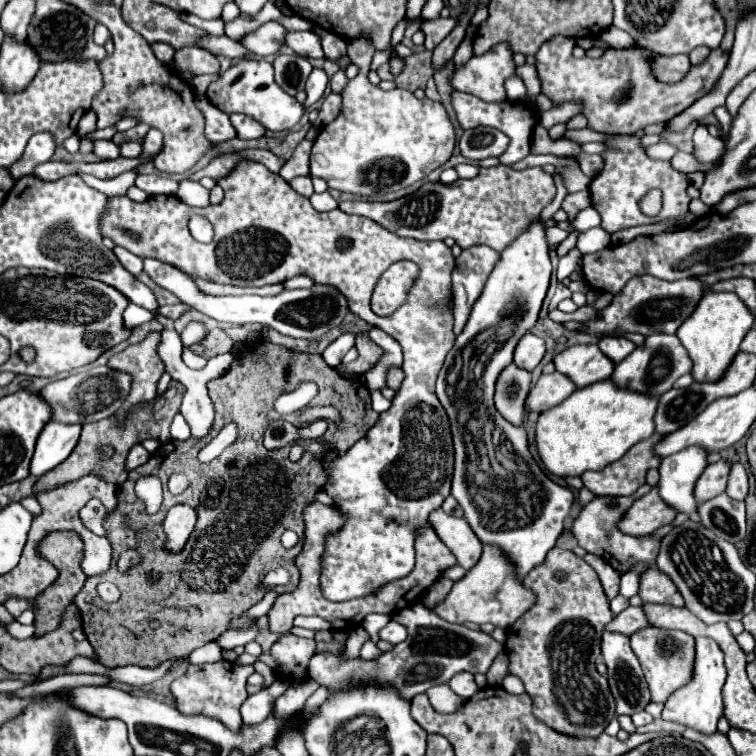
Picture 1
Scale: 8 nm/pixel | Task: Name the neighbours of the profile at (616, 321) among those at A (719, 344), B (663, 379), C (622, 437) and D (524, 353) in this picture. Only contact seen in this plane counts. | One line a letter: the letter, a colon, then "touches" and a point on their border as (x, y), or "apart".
A: touches (691, 312)
B: touches (660, 332)
C: apart
D: apart

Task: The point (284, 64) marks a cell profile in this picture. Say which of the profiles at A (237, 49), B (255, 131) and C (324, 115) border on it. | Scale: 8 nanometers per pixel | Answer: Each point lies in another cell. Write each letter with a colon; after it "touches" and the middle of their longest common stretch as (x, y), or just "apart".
A: apart
B: apart
C: apart

